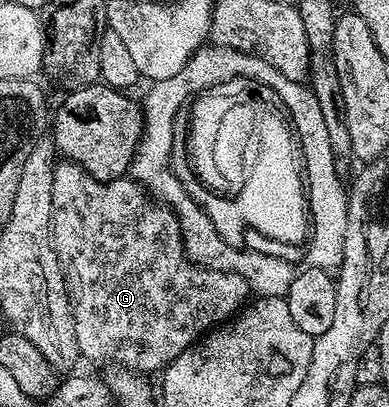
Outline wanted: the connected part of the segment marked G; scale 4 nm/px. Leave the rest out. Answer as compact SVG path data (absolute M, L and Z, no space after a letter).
M58 163L51 186L51 230L73 307L75 338L86 361L114 360L138 374L160 373L206 332L236 316L250 299L249 281L239 274L189 261L177 215L132 178L102 182L78 164Z

